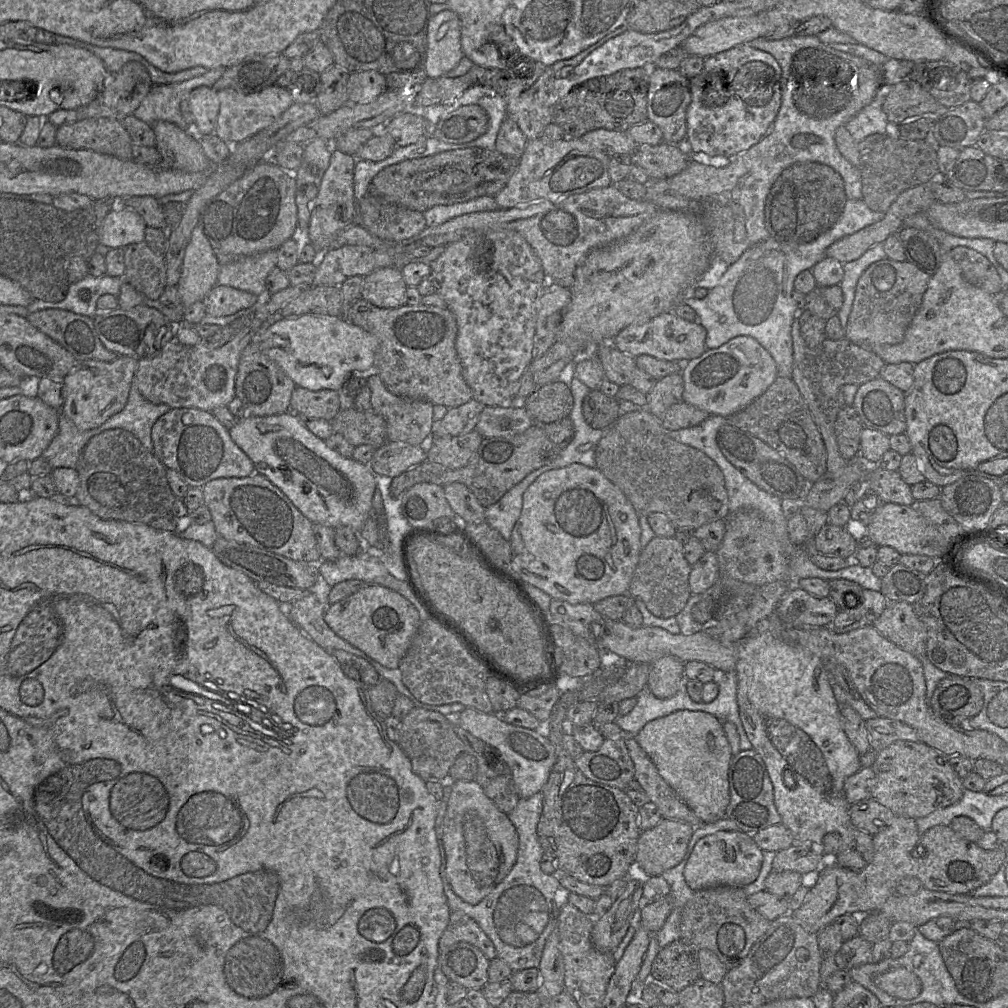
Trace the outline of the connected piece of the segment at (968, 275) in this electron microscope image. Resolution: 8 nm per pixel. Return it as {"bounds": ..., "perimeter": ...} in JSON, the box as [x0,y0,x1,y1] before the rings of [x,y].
{"bounds":[950,246,1002,296],"perimeter":[[[965,246],[952,248],[950,253],[966,281],[990,295],[998,296],[1002,293],[1001,277],[987,257]]]}

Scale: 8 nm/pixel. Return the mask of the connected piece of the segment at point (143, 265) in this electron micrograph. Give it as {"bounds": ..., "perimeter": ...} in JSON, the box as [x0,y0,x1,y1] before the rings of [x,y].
{"bounds":[124,241,166,300],"perimeter":[[[145,241],[124,248],[124,281],[151,300],[158,300],[166,288],[166,264],[162,255],[156,254]]]}

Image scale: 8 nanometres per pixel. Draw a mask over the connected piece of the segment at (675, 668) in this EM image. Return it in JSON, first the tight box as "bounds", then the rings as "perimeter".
{"bounds":[646,656,685,699],"perimeter":[[[664,656],[651,663],[646,686],[655,697],[667,699],[685,681],[684,663],[673,656]]]}

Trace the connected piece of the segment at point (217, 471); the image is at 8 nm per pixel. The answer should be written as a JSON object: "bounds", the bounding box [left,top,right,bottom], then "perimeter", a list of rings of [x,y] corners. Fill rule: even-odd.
{"bounds":[151,408,255,488],"perimeter":[[[171,408],[151,430],[153,454],[167,469],[175,470],[190,488],[202,488],[216,478],[243,478],[255,473],[251,459],[234,443],[229,430],[211,412],[197,408]]]}

